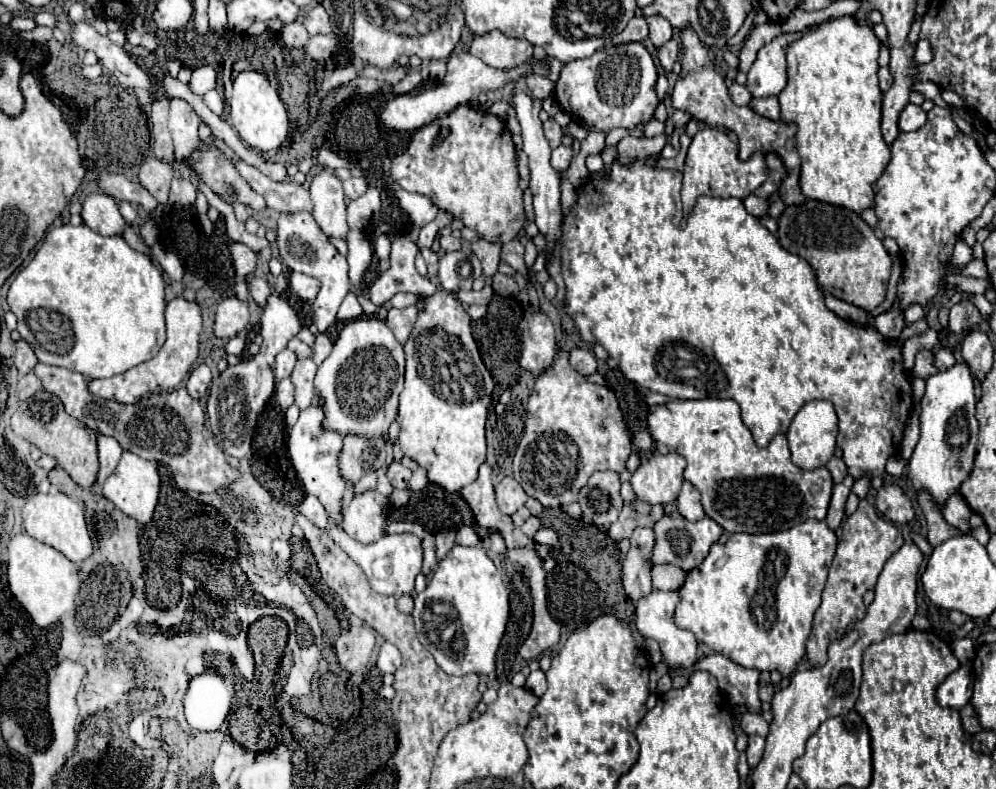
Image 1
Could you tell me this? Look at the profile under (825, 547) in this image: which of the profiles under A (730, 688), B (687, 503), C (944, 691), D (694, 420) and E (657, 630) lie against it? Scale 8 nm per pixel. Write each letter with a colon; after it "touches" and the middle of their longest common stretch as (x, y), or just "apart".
A: touches (736, 662)
B: apart
C: apart
D: touches (777, 530)
E: touches (677, 624)

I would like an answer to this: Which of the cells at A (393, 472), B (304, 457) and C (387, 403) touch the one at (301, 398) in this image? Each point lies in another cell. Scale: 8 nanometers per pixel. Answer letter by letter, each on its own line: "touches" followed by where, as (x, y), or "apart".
A: apart
B: touches (309, 404)
C: touches (313, 381)

